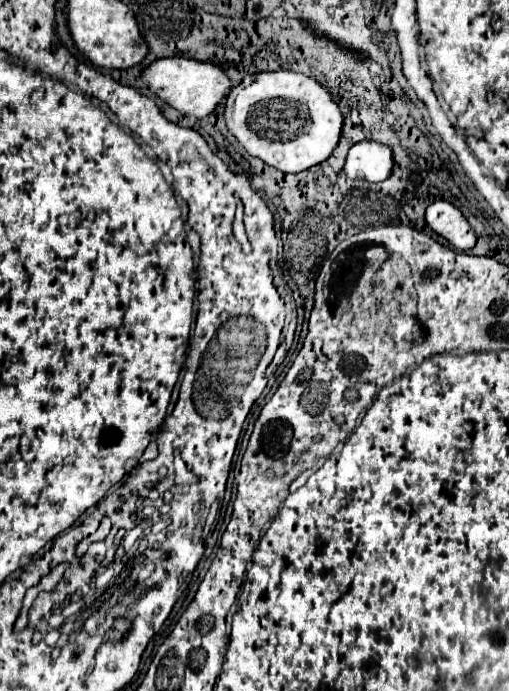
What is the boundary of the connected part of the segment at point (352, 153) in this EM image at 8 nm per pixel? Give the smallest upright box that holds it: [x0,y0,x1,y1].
[345,139,395,181]

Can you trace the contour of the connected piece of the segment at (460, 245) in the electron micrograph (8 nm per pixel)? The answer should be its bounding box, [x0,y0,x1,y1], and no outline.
[427,201,477,251]

